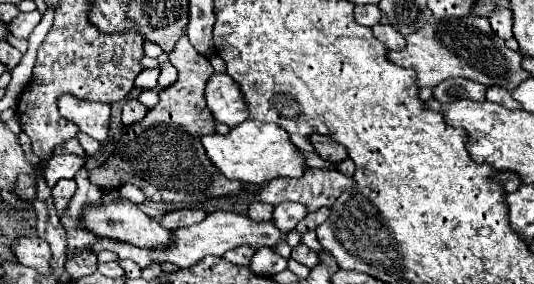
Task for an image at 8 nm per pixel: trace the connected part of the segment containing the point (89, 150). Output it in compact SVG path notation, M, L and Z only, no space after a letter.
M81 131L76 135L76 138L88 156L92 156L97 153L101 147L97 140L89 137L86 133Z

